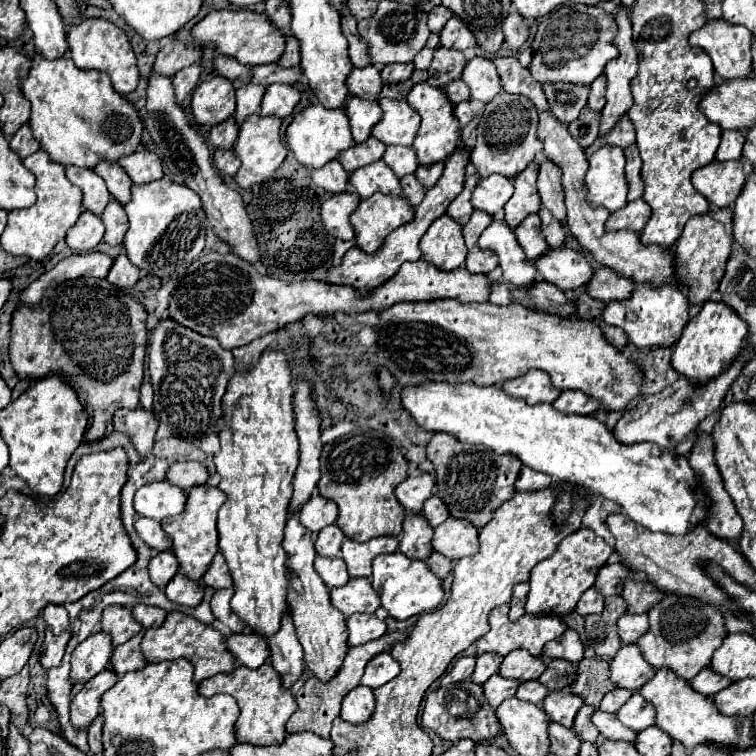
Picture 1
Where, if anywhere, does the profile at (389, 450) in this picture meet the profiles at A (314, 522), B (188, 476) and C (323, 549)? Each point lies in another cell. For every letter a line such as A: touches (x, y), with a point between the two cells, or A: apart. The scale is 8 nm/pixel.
A: touches (335, 504)
B: apart
C: touches (340, 529)

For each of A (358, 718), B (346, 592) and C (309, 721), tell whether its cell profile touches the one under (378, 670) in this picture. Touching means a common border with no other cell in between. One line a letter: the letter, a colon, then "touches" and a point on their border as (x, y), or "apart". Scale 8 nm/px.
A: touches (366, 686)
B: apart
C: touches (369, 661)

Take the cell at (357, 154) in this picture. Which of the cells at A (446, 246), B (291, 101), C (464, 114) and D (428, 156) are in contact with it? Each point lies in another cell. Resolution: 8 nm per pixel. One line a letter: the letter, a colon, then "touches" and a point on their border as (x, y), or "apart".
A: apart
B: apart
C: apart
D: apart

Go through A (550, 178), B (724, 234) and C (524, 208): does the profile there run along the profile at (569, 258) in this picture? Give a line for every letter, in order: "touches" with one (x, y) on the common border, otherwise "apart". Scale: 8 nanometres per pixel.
A: apart
B: apart
C: apart

